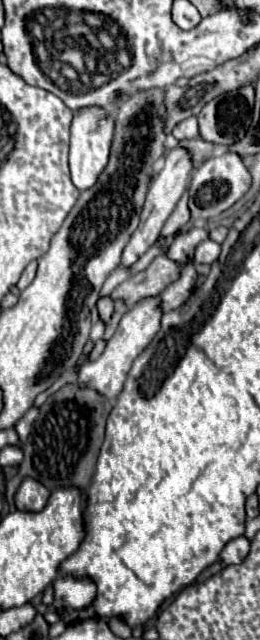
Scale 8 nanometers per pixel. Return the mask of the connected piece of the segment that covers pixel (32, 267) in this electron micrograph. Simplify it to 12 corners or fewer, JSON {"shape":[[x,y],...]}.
{"shape":[[37,261],[25,267],[19,283],[19,291],[29,287],[37,273]]}

